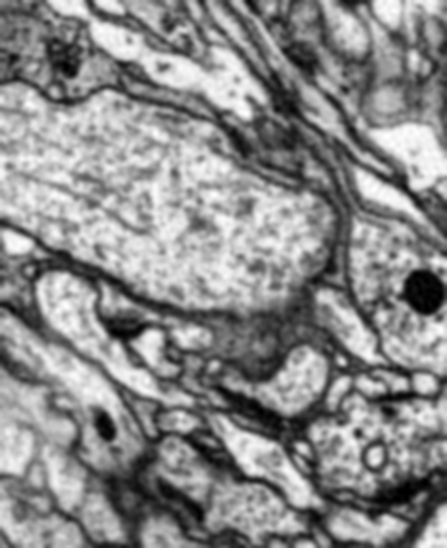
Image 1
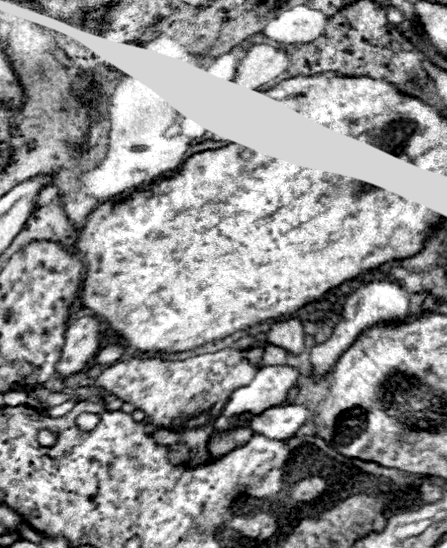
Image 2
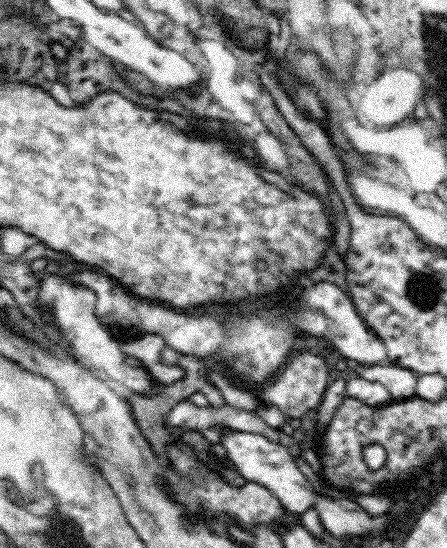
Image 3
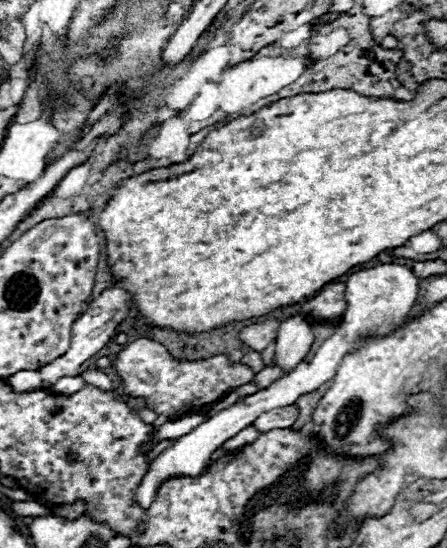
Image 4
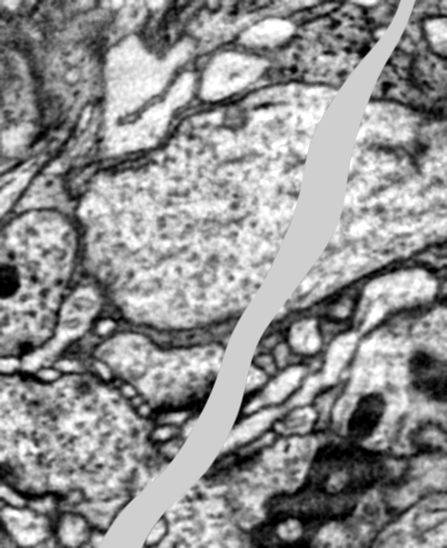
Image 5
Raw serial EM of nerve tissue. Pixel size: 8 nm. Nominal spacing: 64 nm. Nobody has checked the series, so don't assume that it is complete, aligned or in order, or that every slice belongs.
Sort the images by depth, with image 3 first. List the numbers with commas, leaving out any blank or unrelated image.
3, 1, 4, 5, 2

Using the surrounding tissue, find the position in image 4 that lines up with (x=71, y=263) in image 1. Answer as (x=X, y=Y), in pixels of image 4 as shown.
(x=375, y=263)

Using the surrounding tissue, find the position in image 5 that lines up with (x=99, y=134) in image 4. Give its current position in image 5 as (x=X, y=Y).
(x=82, y=125)

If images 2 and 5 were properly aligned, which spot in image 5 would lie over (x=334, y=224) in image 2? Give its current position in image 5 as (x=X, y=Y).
(x=363, y=217)

